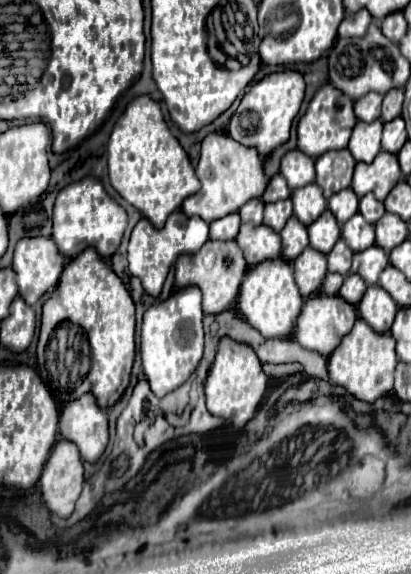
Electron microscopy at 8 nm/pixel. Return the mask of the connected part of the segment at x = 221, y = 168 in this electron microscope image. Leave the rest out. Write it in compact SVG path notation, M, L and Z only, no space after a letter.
M208 134L204 138L196 176L200 178L202 188L182 202L182 212L186 216L200 216L208 224L224 218L226 214L238 212L248 200L260 198L268 184L264 176L264 160L258 156L258 152L234 142L226 134Z

